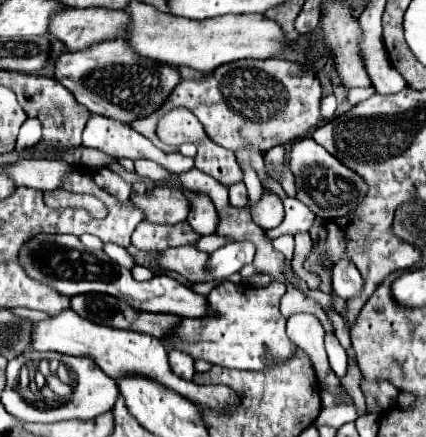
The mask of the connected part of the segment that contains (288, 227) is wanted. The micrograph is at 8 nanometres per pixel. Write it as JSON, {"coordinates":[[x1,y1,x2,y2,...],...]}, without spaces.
{"coordinates":[[286,196,283,201,285,217,283,222,273,230,266,231,267,238,274,240,277,237,289,234,295,236,300,232,308,232,316,215,302,202]]}

